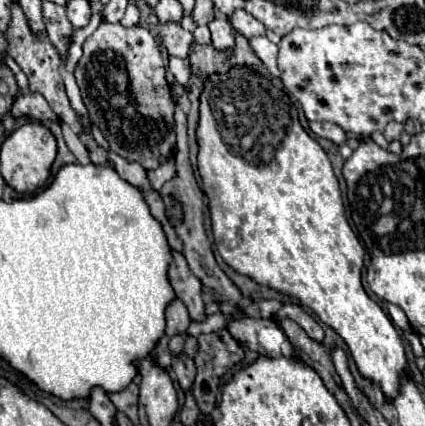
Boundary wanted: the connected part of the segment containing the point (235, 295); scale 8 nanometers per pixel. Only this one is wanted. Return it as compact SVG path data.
M172 82L172 86L170 86L170 98L172 98L172 102L174 102L174 106L176 106L176 110L174 110L174 122L176 122L176 156L174 156L174 160L176 160L176 176L172 178L172 180L168 180L164 186L162 186L162 196L164 196L164 204L166 204L166 210L170 212L172 210L172 206L176 206L176 204L180 204L182 206L182 216L180 216L180 220L178 220L178 224L174 226L174 230L176 230L176 234L178 234L178 238L182 240L182 254L184 254L184 258L188 260L188 266L190 266L190 270L194 272L194 276L196 278L200 278L200 282L204 284L204 286L210 286L222 300L230 300L232 304L238 304L240 302L240 298L242 298L242 294L240 294L240 290L236 288L236 284L218 268L218 264L216 264L216 260L214 260L214 254L212 254L212 250L210 250L210 242L208 242L208 238L206 238L206 234L204 234L204 226L202 226L202 190L198 188L198 184L196 184L196 178L194 178L194 172L192 172L192 166L190 166L190 162L188 162L188 138L186 138L186 114L182 112L182 106L180 106L180 100L182 100L182 96L184 96L184 90L180 90L180 86L176 86L176 82Z

